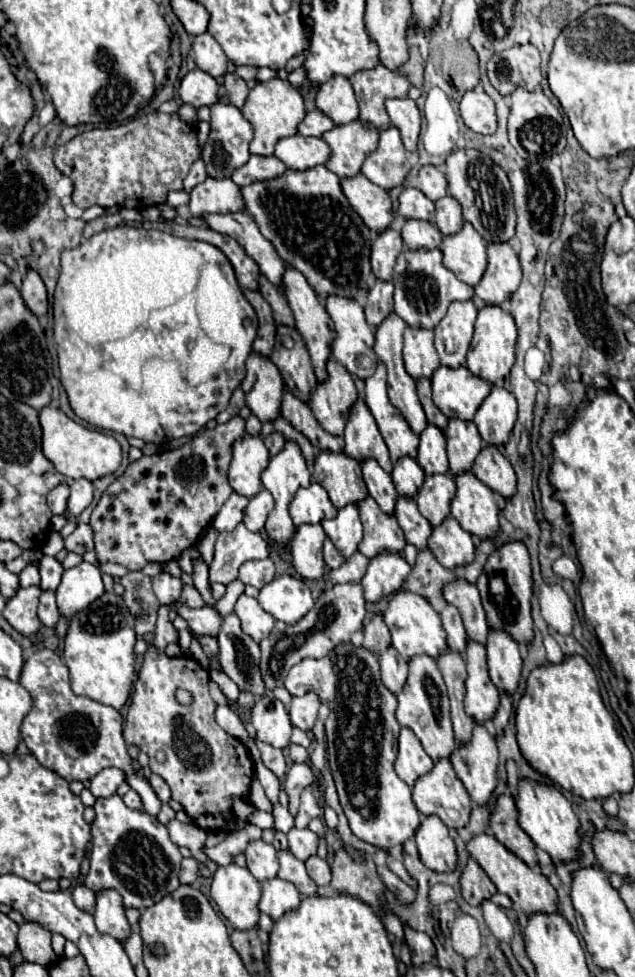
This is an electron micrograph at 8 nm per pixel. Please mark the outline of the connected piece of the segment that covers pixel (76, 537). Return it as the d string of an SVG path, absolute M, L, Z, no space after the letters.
M78 524L78 528L64 540L64 548L68 552L76 552L80 556L84 556L84 552L94 548L94 534L92 528L88 524Z

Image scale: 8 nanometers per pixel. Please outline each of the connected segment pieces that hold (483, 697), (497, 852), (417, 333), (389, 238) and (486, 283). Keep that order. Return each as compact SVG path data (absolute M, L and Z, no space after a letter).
M472 640L466 648L466 670L466 712L474 718L476 724L486 724L486 720L490 720L498 710L500 692L496 686L492 686L492 680L488 676L486 648Z
M480 834L480 836L474 836L470 842L468 842L468 850L472 854L472 858L484 868L484 872L490 876L490 880L496 884L498 892L510 896L510 900L514 904L520 906L520 910L530 916L530 914L556 914L558 912L558 898L556 898L556 890L550 886L548 878L526 866L518 856L514 856L510 850L506 850L496 838L492 838L490 834Z
M404 330L404 368L414 378L432 378L434 370L440 366L440 358L434 348L432 330Z
M388 228L386 232L378 234L378 238L372 244L372 256L370 256L376 278L384 282L392 282L392 268L402 250L404 250L404 242L396 230Z
M500 242L500 246L488 246L488 268L474 294L486 306L500 306L518 290L520 278L520 262L510 244Z

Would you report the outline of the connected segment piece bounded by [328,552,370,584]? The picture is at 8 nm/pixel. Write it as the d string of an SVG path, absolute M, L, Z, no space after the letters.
M356 552L348 562L344 562L338 570L330 570L328 578L338 584L338 582L360 582L362 576L366 574L368 568L368 558L362 556L360 552Z

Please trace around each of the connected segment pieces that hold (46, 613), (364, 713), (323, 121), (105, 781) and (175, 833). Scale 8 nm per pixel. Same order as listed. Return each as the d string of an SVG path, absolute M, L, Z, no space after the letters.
M42 592L40 606L38 606L38 618L40 618L42 626L56 628L56 624L60 620L60 612L58 612L58 606L56 606L54 592Z
M340 644L328 658L308 658L292 666L284 686L292 696L312 690L330 708L326 720L328 762L352 834L386 852L390 848L402 848L416 834L420 812L412 802L410 786L394 772L398 754L396 734L400 734L400 724L394 716L398 700L380 680L378 658L366 648Z
M312 110L306 114L306 118L300 122L298 126L298 132L302 136L322 136L324 132L332 130L334 128L334 122L326 116L326 114L320 114L320 110Z
M104 768L90 780L90 792L96 798L114 796L118 786L126 780L126 774L120 768Z
M170 820L168 824L168 832L170 832L170 840L178 846L186 846L192 850L192 854L196 856L198 862L204 862L206 856L204 856L204 840L206 840L206 830L202 830L200 826L196 824L184 824L180 820Z

